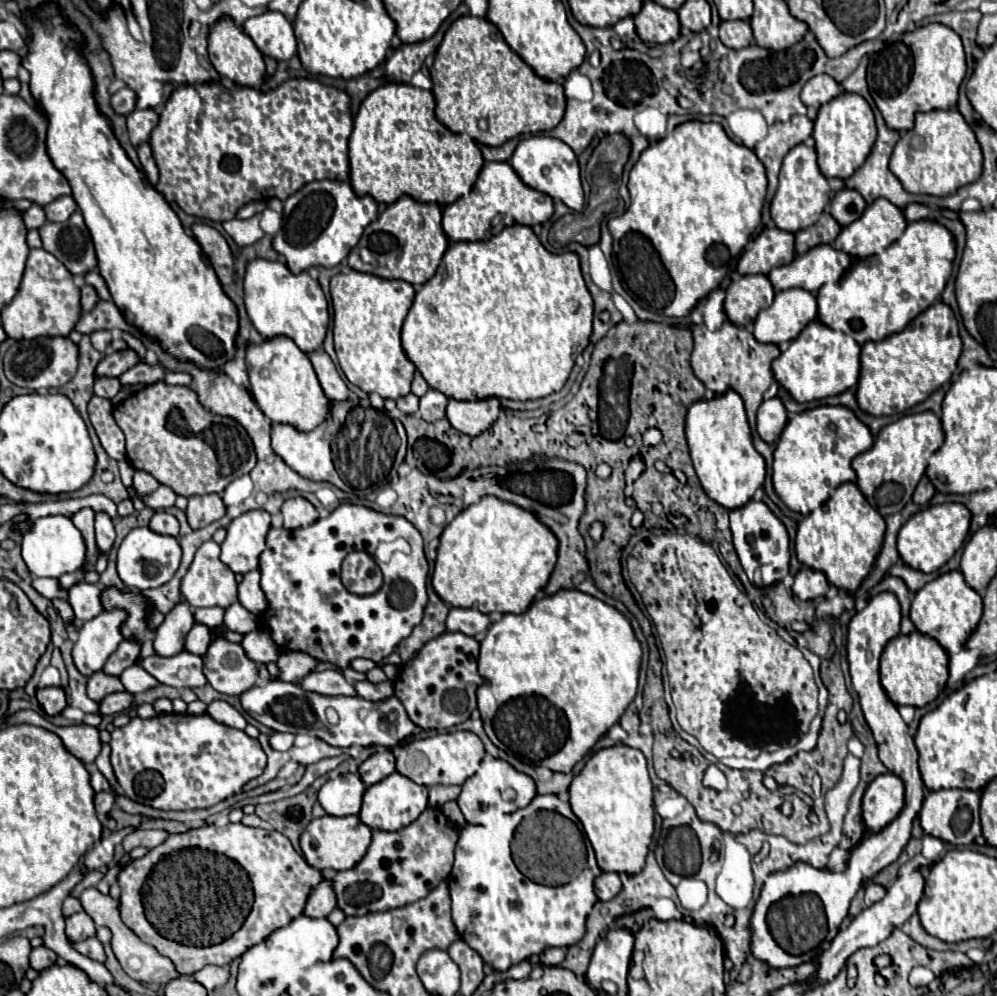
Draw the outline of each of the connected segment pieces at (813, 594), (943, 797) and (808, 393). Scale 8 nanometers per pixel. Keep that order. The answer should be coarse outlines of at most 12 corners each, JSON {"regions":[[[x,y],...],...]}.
{"regions":[[[803,567],[791,585],[801,601],[823,597],[829,589],[821,571]],[[971,789],[929,791],[921,829],[951,845],[981,835]],[[811,321],[773,361],[797,403],[857,385],[861,347]]]}

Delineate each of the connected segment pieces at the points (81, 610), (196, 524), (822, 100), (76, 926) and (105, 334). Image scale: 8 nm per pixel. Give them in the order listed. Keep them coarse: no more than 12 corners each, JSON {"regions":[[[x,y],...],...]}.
{"regions":[[[85,579],[69,589],[79,621],[103,611],[99,589]],[[195,495],[187,505],[191,529],[225,515],[219,495]],[[817,75],[805,83],[801,101],[819,109],[841,93],[833,77]],[[87,913],[67,917],[69,943],[95,935],[95,923]],[[109,331],[91,335],[91,343],[99,353],[107,353],[111,343]]]}

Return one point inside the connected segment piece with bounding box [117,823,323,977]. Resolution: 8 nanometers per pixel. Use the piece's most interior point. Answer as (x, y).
(281, 880)

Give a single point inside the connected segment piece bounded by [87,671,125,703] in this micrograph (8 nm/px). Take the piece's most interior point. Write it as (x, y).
(100, 685)

